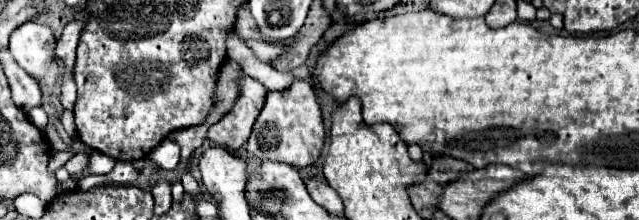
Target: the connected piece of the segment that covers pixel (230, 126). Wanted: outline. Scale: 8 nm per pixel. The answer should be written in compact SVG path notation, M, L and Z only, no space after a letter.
M239 72L237 80L239 80L239 96L233 108L207 132L207 140L211 144L231 150L237 150L247 142L251 128L263 108L267 92L261 82L247 76L245 72Z

